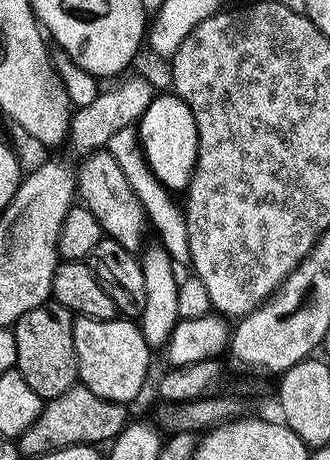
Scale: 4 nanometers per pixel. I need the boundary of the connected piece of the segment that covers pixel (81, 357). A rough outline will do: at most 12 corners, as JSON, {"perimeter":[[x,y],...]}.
{"perimeter":[[133,319],[73,323],[77,375],[130,403],[149,377]]}

